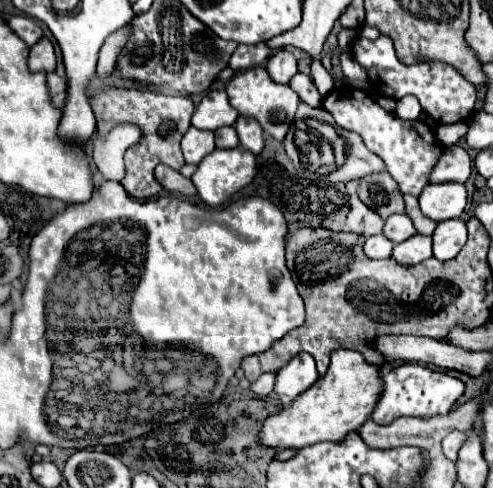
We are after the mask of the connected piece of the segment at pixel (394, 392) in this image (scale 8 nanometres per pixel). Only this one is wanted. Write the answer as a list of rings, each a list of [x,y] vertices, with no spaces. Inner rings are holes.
[[[402,364],[382,374],[382,394],[372,412],[372,420],[378,424],[390,424],[400,416],[416,416],[416,418],[444,416],[452,410],[454,402],[464,394],[464,390],[466,384],[446,372],[430,370],[418,364]]]

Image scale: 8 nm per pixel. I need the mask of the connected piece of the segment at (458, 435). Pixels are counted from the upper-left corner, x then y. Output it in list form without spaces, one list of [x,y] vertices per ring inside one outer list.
[[[458,430],[450,432],[450,434],[444,438],[444,442],[442,442],[444,454],[446,454],[450,460],[454,460],[454,462],[456,462],[456,458],[458,458],[458,450],[462,448],[462,444],[464,444],[464,440],[466,440],[466,438],[468,438],[468,434],[466,434],[466,432],[458,432]]]

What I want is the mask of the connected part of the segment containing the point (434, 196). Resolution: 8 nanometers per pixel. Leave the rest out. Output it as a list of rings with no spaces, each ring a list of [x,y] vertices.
[[[430,184],[422,190],[420,210],[434,222],[458,218],[466,208],[466,188],[464,184]]]

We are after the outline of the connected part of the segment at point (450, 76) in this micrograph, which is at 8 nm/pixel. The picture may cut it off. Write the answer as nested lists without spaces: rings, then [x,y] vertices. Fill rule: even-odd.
[[[380,36],[374,42],[366,38],[356,38],[352,44],[352,56],[368,70],[374,92],[394,98],[394,100],[400,100],[406,94],[414,94],[420,100],[422,110],[440,124],[454,124],[474,114],[476,88],[450,64],[420,62],[420,64],[406,66],[398,60],[392,40],[388,36]]]

